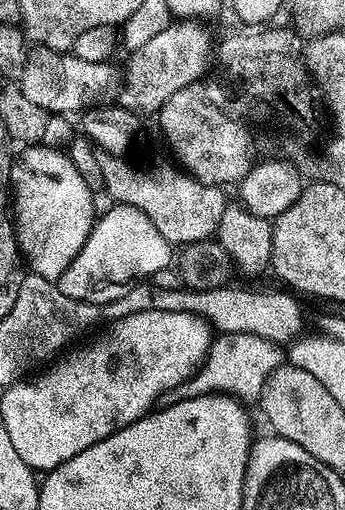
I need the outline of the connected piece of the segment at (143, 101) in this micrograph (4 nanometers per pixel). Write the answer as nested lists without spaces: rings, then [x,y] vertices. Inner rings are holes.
[[[194,19],[173,21],[166,29],[162,29],[162,33],[158,33],[148,44],[142,45],[142,49],[129,58],[132,60],[128,63],[128,71],[126,67],[126,77],[127,80],[129,77],[132,85],[128,91],[129,100],[127,99],[127,102],[137,112],[159,112],[160,107],[166,105],[166,101],[170,101],[170,97],[174,97],[174,93],[178,93],[178,89],[186,89],[186,85],[199,83],[207,76],[204,74],[207,73],[208,66],[214,63],[214,39],[212,43],[212,35],[204,27],[207,26],[203,22]]]

